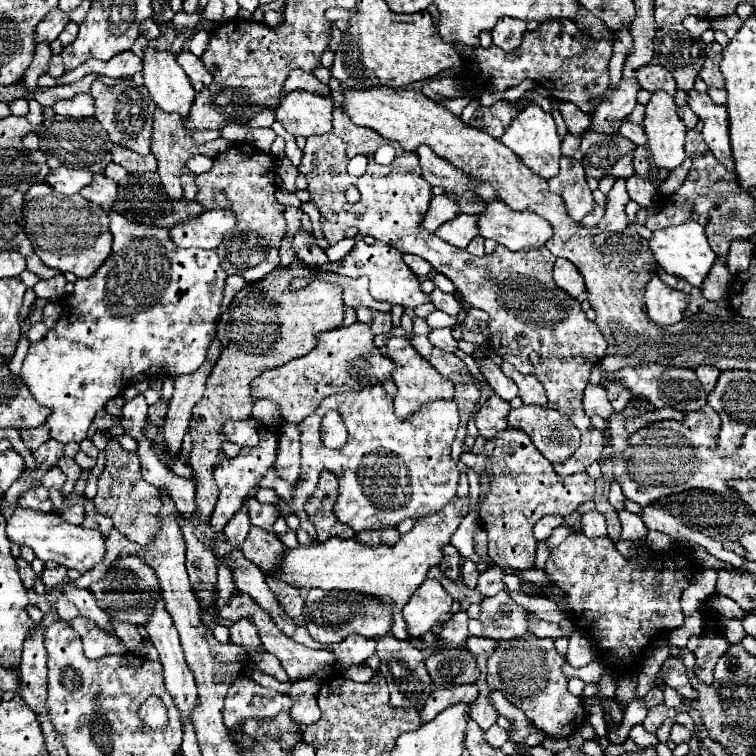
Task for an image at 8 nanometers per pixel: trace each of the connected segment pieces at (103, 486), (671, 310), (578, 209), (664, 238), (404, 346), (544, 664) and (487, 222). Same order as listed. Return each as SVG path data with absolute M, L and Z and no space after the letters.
M113 438L109 440L105 454L107 454L107 464L99 476L97 496L93 500L95 508L103 516L109 516L113 520L115 528L119 532L123 532L129 540L133 540L141 546L153 544L157 532L161 530L159 510L161 510L163 502L161 502L159 490L141 478L139 456L121 448L121 444L117 440L113 440Z
M655 274L649 280L649 286L645 288L645 306L649 318L657 326L673 326L683 320L685 308L689 306L689 294L667 286Z
M563 156L561 172L557 176L549 178L547 182L549 182L549 190L553 194L559 194L565 200L567 212L573 220L581 222L589 212L593 212L595 200L589 190L581 162Z
M685 222L685 224L679 224L679 226L667 226L663 230L657 230L653 232L651 240L649 240L649 246L653 250L653 256L657 260L657 264L669 272L669 274L675 274L679 278L685 278L689 284L693 286L701 286L703 280L707 278L713 262L715 262L715 252L711 250L709 242L707 242L707 236L705 236L705 230L701 228L699 222Z
M389 338L387 340L387 356L397 364L397 370L393 372L393 382L397 384L397 396L395 396L395 414L397 418L411 418L423 404L431 404L435 400L453 400L453 382L443 378L419 352L411 346L405 338Z
M525 634L517 640L501 640L495 654L487 660L487 684L505 694L505 698L523 710L535 728L555 738L573 736L585 722L585 708L579 696L567 690L567 678L561 672L565 658L555 650L553 638Z
M501 200L487 202L487 210L479 214L479 232L509 250L537 250L553 236L549 222L533 212L513 212Z

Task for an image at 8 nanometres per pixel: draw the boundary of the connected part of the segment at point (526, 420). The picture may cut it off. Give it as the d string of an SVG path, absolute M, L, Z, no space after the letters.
M521 406L509 412L511 428L525 430L537 450L551 462L561 464L579 446L579 430L557 410L543 406Z

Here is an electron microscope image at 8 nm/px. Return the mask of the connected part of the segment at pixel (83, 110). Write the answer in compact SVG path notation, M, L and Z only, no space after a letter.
M77 94L69 100L59 100L53 106L55 114L59 116L73 116L73 118L89 118L95 114L95 102L91 94Z

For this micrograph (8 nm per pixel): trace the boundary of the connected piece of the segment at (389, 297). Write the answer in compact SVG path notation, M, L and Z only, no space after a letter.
M363 240L357 242L353 246L353 250L345 256L343 264L331 262L327 264L327 268L331 272L337 272L341 276L349 276L349 278L359 278L359 276L367 276L369 278L369 292L375 300L381 302L389 302L389 304L401 304L403 308L417 308L421 304L429 304L429 294L425 294L421 290L421 282L419 278L409 270L409 266L403 262L403 254L399 250L395 250L389 244L383 244L381 240L375 240L373 244L365 244Z

